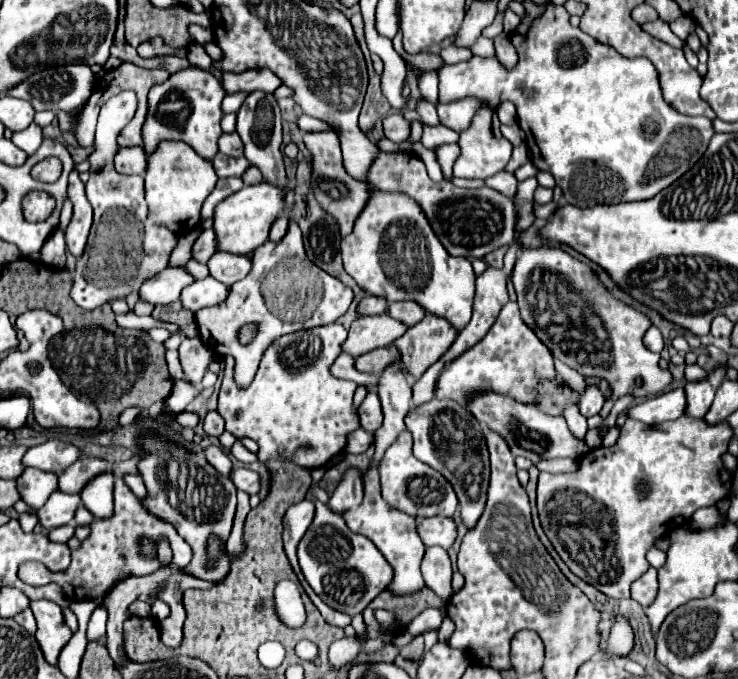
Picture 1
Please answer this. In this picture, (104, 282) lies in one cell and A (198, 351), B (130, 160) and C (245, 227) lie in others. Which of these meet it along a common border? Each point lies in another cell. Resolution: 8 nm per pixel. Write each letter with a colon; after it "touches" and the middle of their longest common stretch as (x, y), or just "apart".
A: apart
B: touches (119, 172)
C: apart

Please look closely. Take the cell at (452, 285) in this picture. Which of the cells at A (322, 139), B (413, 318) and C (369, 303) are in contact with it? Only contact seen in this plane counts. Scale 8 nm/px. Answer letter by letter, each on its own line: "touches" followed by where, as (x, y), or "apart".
A: touches (359, 213)
B: touches (412, 300)
C: touches (379, 296)

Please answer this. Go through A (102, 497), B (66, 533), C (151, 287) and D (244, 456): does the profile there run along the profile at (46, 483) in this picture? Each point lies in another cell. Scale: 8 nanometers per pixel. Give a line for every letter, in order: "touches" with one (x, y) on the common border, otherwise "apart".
A: apart
B: apart
C: apart
D: apart

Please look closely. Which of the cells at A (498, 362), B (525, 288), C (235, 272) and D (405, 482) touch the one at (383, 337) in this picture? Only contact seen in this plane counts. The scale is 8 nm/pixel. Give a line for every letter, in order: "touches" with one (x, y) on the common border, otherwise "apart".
A: apart
B: apart
C: apart
D: apart

